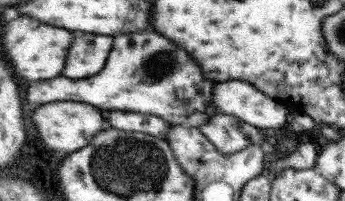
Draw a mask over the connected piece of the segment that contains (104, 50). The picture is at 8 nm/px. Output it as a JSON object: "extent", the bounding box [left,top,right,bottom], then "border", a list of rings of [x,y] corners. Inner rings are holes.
{"extent":[64,32,114,80],"border":[[[76,32],[76,38],[68,52],[64,76],[80,80],[97,75],[100,70],[104,70],[114,43],[114,36]]]}

